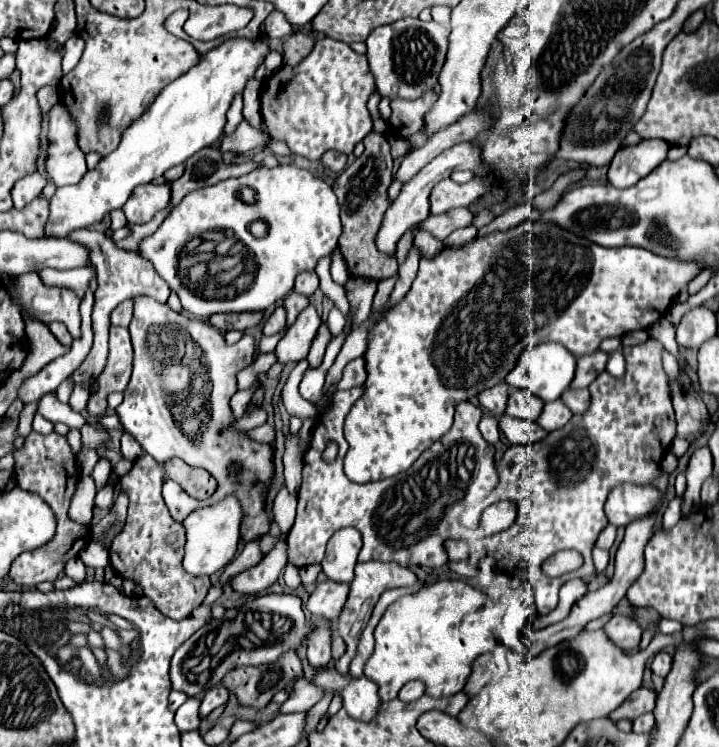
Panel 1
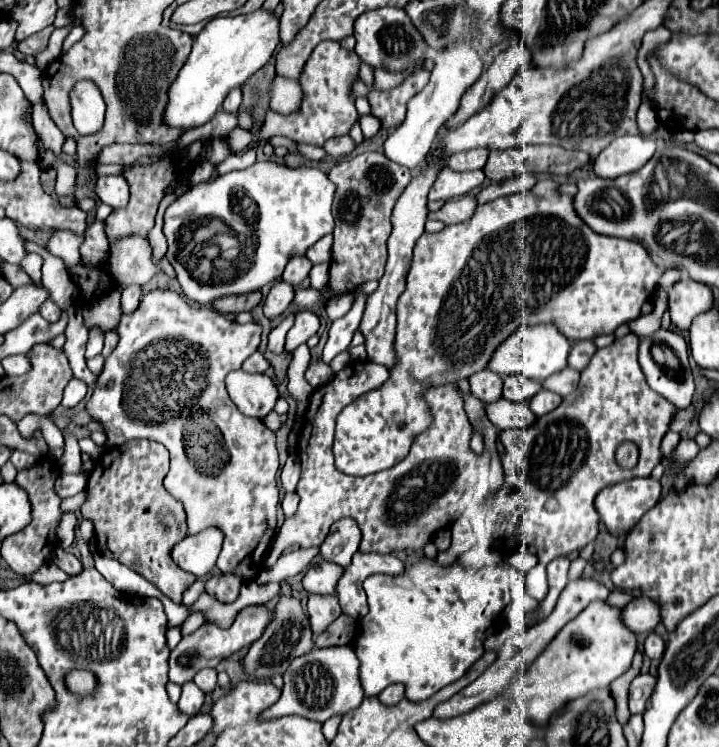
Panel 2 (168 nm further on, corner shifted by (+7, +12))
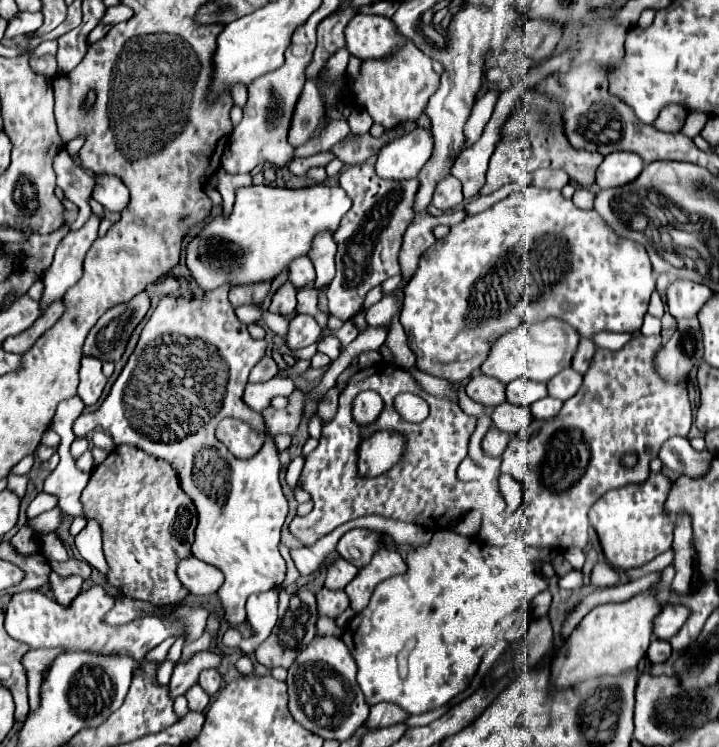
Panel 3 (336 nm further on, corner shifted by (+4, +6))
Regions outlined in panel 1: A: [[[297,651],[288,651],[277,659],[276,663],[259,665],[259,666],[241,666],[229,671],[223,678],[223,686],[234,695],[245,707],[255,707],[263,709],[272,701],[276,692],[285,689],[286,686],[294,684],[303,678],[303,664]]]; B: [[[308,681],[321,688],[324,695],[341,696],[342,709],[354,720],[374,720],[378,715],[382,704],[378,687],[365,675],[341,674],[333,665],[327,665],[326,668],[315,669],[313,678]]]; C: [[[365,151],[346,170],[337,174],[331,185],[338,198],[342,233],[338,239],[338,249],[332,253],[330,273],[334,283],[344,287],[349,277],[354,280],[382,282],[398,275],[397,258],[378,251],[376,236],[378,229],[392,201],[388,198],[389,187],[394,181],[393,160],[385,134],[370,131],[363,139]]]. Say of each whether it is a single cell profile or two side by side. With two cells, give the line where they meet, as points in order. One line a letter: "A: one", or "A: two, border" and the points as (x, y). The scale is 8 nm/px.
A: one
B: one
C: two, border (338, 249), (344, 263), (349, 276)

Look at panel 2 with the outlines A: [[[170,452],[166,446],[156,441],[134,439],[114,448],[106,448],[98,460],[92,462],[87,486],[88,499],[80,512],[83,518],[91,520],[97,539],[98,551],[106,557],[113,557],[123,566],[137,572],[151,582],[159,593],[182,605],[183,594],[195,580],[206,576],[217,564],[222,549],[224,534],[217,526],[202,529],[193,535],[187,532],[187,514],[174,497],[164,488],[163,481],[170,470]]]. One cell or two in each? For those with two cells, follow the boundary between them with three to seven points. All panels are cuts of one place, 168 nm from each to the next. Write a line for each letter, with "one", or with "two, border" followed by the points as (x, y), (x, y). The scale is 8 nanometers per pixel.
A: two, border (187, 535), (171, 549), (170, 555), (183, 569), (190, 571), (197, 577)

